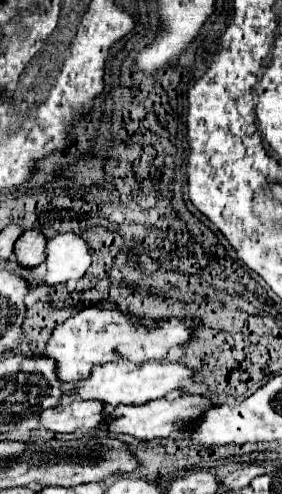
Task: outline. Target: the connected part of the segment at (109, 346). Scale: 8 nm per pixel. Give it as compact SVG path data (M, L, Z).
M105 303L105 309L101 305L91 305L55 327L43 355L49 355L57 361L59 379L63 383L75 383L91 377L95 365L105 365L119 357L133 361L167 359L171 351L179 351L189 345L197 327L199 319L193 315L141 321L121 311L115 303Z

